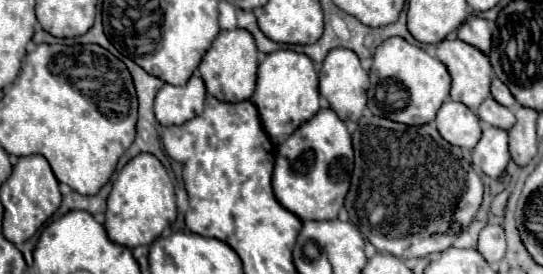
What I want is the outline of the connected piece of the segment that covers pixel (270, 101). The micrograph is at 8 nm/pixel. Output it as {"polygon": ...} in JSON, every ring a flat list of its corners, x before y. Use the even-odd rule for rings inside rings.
{"polygon":[[279,49,269,53,267,59,259,63,257,87,251,101,259,111,265,133,275,143,275,147,279,147,301,123,311,119,321,107,313,61,307,55,295,53,291,49]]}

